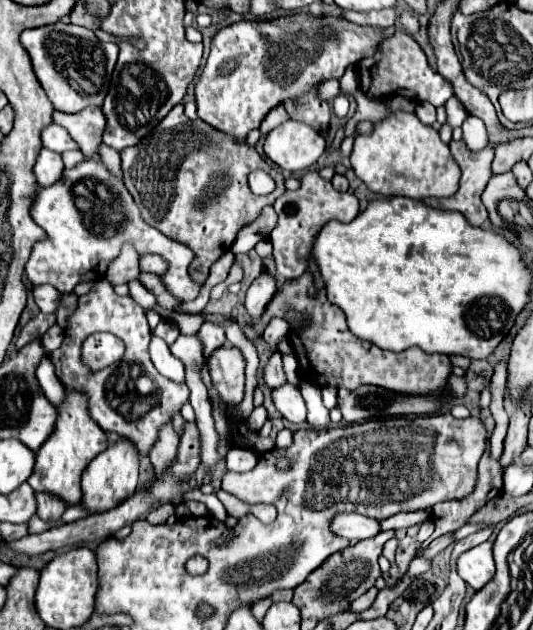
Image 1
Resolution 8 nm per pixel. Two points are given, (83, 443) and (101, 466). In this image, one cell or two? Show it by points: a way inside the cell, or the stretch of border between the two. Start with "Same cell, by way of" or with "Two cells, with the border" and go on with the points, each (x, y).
Two cells, with the border (81, 504), (83, 497), (81, 488), (82, 475), (86, 467), (102, 451), (105, 451), (109, 445)

